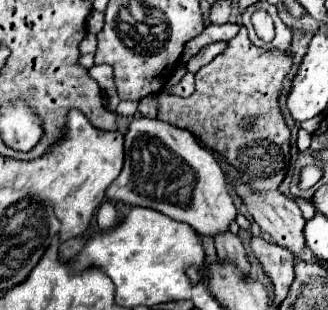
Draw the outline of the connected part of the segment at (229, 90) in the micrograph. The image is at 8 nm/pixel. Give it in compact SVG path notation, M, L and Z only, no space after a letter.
M241 26L236 37L228 41L224 53L220 53L212 63L204 65L196 73L196 91L190 97L182 99L166 91L158 93L160 97L158 119L164 119L176 127L192 131L210 151L224 157L240 173L240 179L252 191L274 191L284 181L290 165L290 127L286 125L286 119L278 105L290 69L292 69L290 53L264 51L256 47L254 43L250 43L246 27Z

